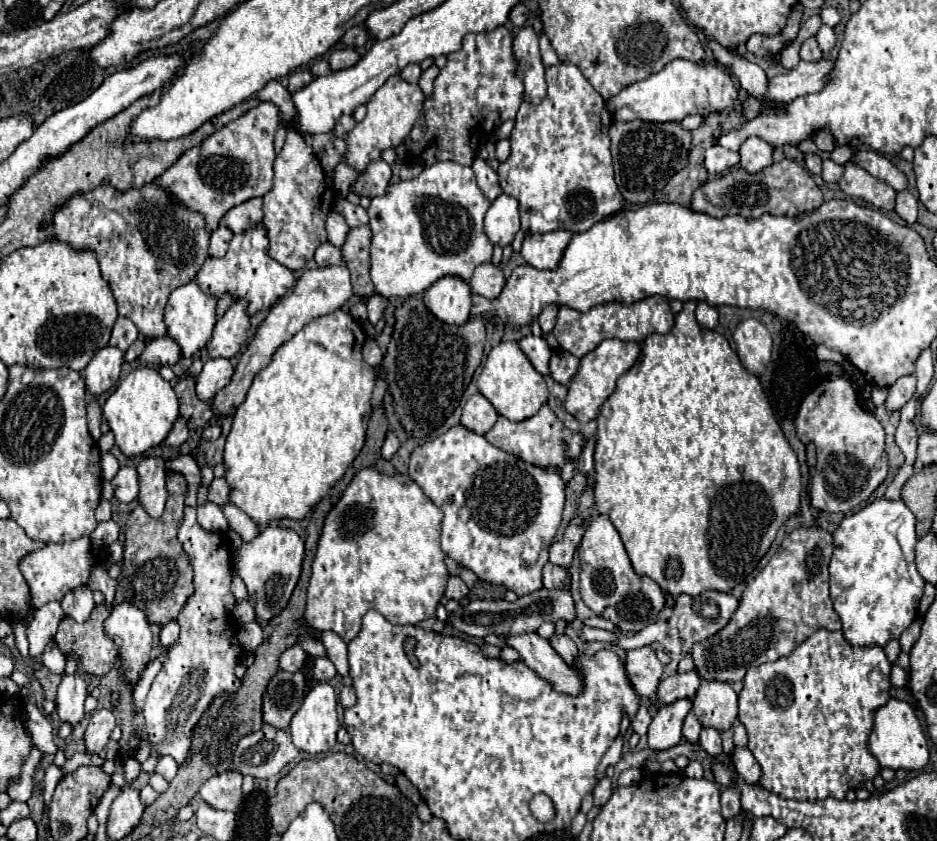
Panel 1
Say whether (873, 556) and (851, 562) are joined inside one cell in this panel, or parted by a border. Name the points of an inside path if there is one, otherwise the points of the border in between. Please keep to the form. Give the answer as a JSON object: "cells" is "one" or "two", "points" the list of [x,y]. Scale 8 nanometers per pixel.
{"cells":"one","points":[[859,551]]}

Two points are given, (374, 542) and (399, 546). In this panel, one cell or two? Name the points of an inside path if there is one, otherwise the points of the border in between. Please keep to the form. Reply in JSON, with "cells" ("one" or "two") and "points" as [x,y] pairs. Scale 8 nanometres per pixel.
{"cells":"one","points":[[387,545]]}

